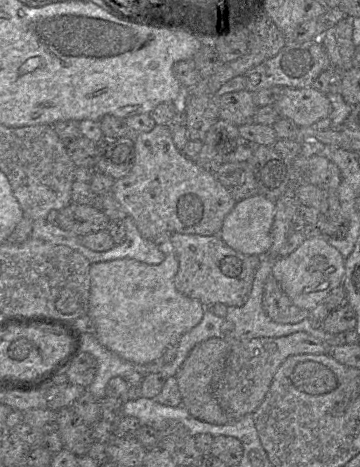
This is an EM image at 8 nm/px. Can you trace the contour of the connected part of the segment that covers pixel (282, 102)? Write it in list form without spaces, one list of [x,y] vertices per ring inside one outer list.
[[[313,87],[283,88],[279,99],[273,105],[279,117],[292,121],[298,127],[312,127],[318,121],[329,118],[331,104],[327,96]]]

